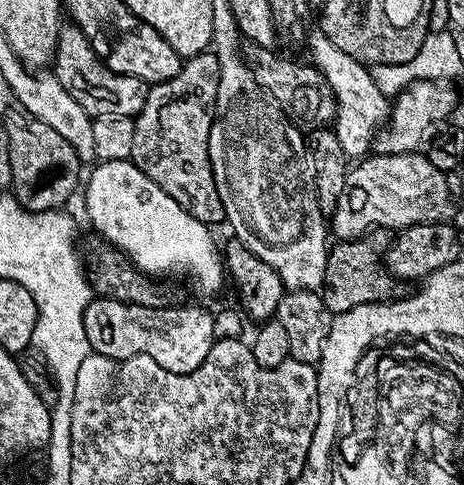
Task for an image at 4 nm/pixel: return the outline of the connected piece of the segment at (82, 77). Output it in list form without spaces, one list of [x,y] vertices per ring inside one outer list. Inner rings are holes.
[[[66,25],[58,32],[58,48],[54,51],[52,73],[80,101],[82,108],[91,115],[129,115],[137,117],[142,114],[144,101],[148,97],[150,87],[140,77],[128,77],[120,73],[112,73],[100,58],[99,52],[90,43],[90,38],[73,25]]]

